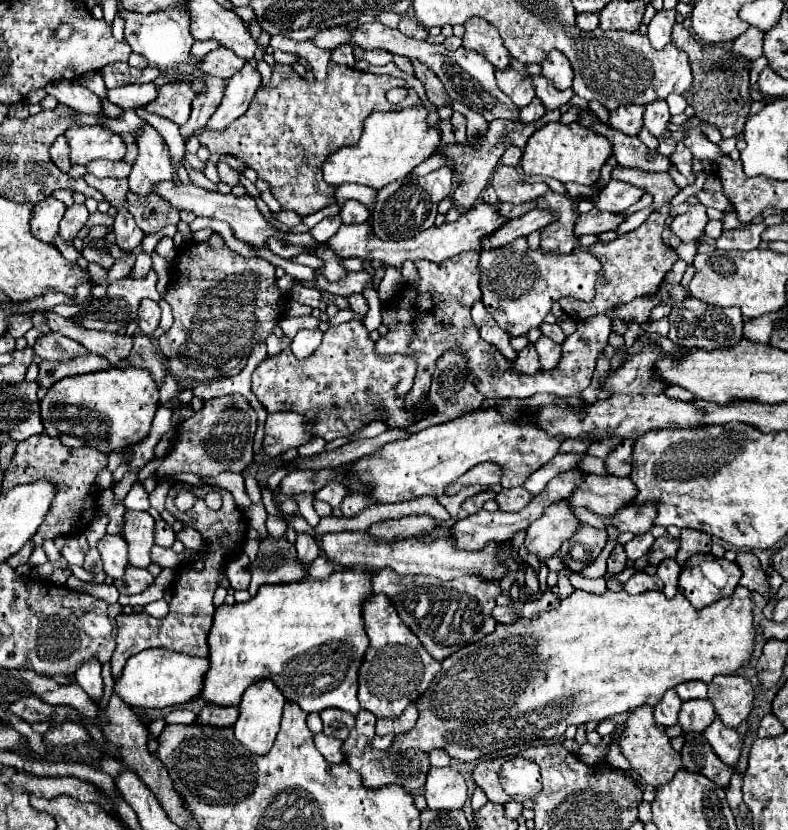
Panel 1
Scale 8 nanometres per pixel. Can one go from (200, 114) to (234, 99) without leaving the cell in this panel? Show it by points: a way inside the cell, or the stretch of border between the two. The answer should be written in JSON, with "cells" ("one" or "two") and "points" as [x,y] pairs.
{"cells":"two","points":[[205,129],[205,126],[209,123],[209,118],[213,116],[222,102],[228,81]]}

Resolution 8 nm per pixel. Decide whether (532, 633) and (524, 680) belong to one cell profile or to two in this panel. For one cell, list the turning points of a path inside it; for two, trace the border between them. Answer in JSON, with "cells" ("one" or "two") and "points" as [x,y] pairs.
{"cells":"one","points":[[529,657]]}

